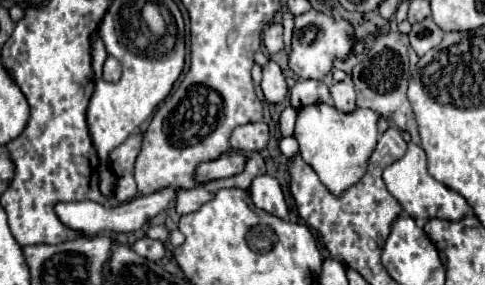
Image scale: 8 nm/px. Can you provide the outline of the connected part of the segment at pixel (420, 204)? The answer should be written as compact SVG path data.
M409 143L407 145L407 153L397 159L395 163L391 163L385 171L383 171L383 181L389 189L389 193L401 203L401 207L415 219L431 219L431 217L439 217L439 219L449 219L449 221L459 221L469 213L469 205L465 201L463 195L459 195L457 191L445 187L443 183L439 183L437 179L433 179L427 171L427 159L425 159L425 151L415 145Z

